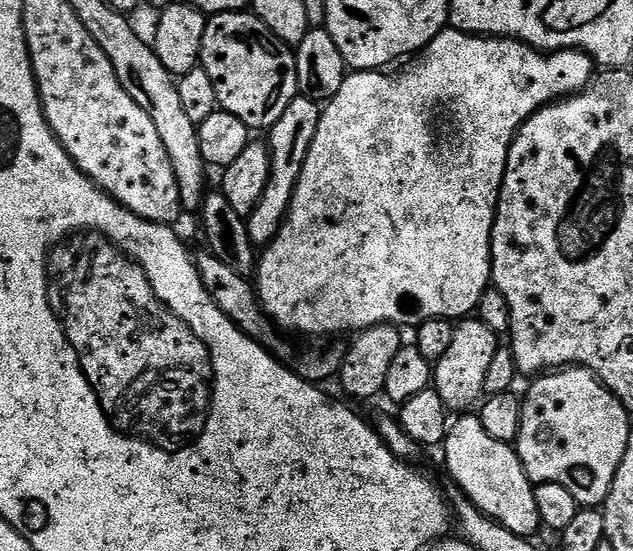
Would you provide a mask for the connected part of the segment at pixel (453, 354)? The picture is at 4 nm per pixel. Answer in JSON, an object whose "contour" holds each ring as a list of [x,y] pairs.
{"contour":[[[469,317],[456,326],[454,341],[446,351],[446,356],[434,363],[434,389],[438,396],[442,396],[449,411],[468,412],[471,411],[468,409],[472,405],[475,407],[481,401],[486,384],[486,372],[494,361],[494,352],[497,349],[498,335],[490,332],[490,328],[486,328],[486,324],[482,324],[479,318]]]}

